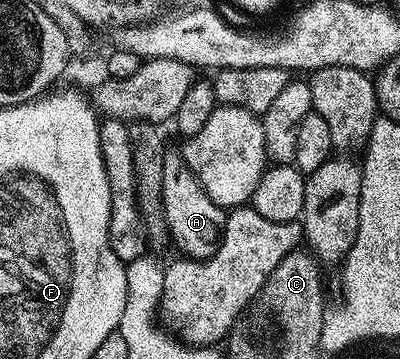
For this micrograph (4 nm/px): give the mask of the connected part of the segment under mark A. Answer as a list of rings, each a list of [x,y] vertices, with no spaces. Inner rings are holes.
[[[166,149],[163,156],[163,192],[161,211],[165,214],[165,230],[173,237],[175,245],[186,258],[209,258],[221,243],[221,231],[225,228],[226,211],[199,184],[195,172],[185,162],[180,149]]]

